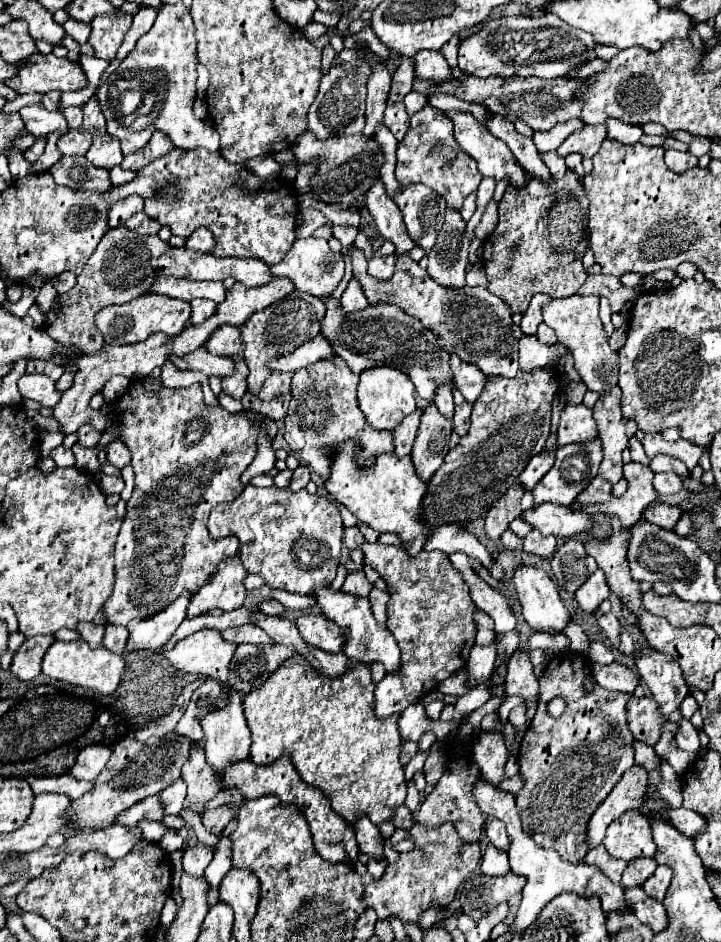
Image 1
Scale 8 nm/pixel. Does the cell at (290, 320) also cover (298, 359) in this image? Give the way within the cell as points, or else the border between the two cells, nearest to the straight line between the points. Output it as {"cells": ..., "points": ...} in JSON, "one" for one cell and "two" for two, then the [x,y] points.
{"cells":"two","points":[[271,373],[269,369],[270,358],[274,358],[278,354],[289,354],[304,342],[308,342],[308,340],[321,333]]}

